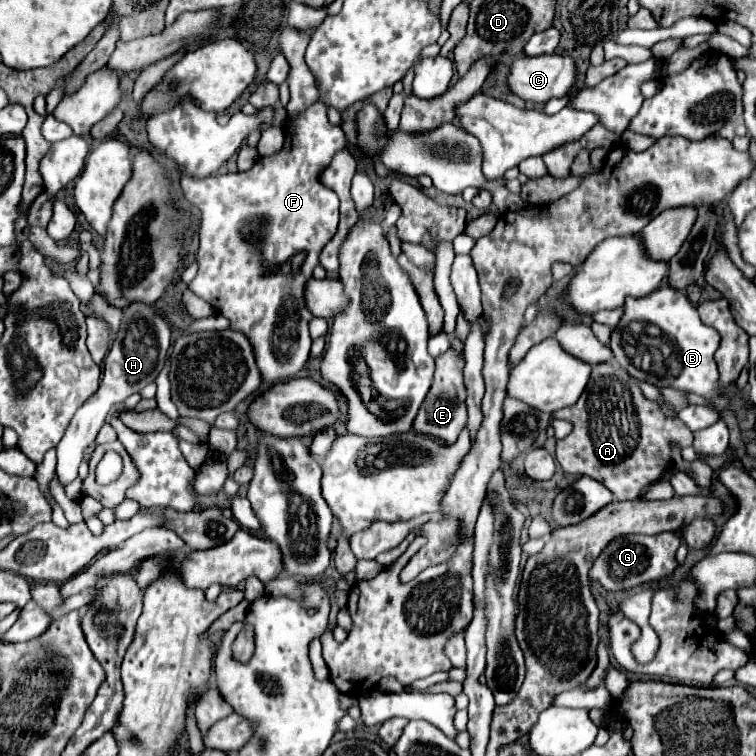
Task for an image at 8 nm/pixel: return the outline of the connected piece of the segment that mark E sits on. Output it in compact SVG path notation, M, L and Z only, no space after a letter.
M448 349L444 355L440 355L436 359L436 371L434 371L434 381L432 381L430 393L426 395L426 401L422 403L422 409L418 411L418 417L414 421L414 431L436 437L436 439L444 441L444 445L452 445L468 421L466 405L464 405L466 389L464 389L464 381L462 381L462 365L464 365L464 359L458 357L452 349Z

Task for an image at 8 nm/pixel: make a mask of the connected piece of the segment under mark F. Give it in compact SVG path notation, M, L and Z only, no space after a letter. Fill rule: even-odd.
M314 103L298 113L294 119L284 123L282 149L270 157L260 157L252 165L252 169L228 175L212 175L206 179L182 177L180 181L184 197L202 213L198 231L200 249L196 253L198 273L188 289L204 301L212 303L224 317L228 317L230 329L242 331L250 337L260 373L266 381L270 381L270 385L298 373L310 353L312 339L308 333L308 321L312 319L312 315L302 301L302 289L304 283L310 279L312 269L318 265L320 251L334 237L338 225L338 197L332 189L320 183L320 173L330 165L334 153L344 147L344 131L328 121L326 107L322 103ZM246 225L266 225L266 241L262 241L262 245L256 245L260 243L260 231L256 233L258 237L254 241L254 229L242 233ZM298 253L304 255L304 261L296 273L290 273L288 263Z

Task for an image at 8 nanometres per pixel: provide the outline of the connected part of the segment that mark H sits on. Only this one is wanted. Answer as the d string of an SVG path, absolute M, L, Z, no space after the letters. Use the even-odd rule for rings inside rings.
M130 305L124 311L118 335L104 359L104 375L98 393L94 393L94 397L90 397L86 405L78 409L62 441L56 445L56 479L60 485L68 485L78 477L78 465L84 459L84 449L96 439L108 411L114 405L124 403L126 397L138 393L142 387L146 387L158 377L158 373L164 367L168 347L170 347L170 327L166 319L160 313L156 313L154 307Z

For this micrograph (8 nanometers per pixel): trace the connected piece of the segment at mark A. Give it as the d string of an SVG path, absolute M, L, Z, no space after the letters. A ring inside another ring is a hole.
M614 361L594 365L590 381L588 381L586 389L582 391L582 397L578 399L578 403L556 411L554 417L566 419L574 425L572 433L556 443L556 459L558 459L560 467L566 473L588 475L588 477L600 481L604 487L608 487L614 493L614 497L618 501L638 499L644 485L660 479L662 473L666 473L666 469L670 469L670 463L672 463L670 441L676 441L682 447L692 445L692 431L686 429L686 425L682 425L678 419L668 421L666 417L662 417L662 411L658 409L658 405L654 405L650 399L646 399L642 395L642 391L638 389L636 381Z

